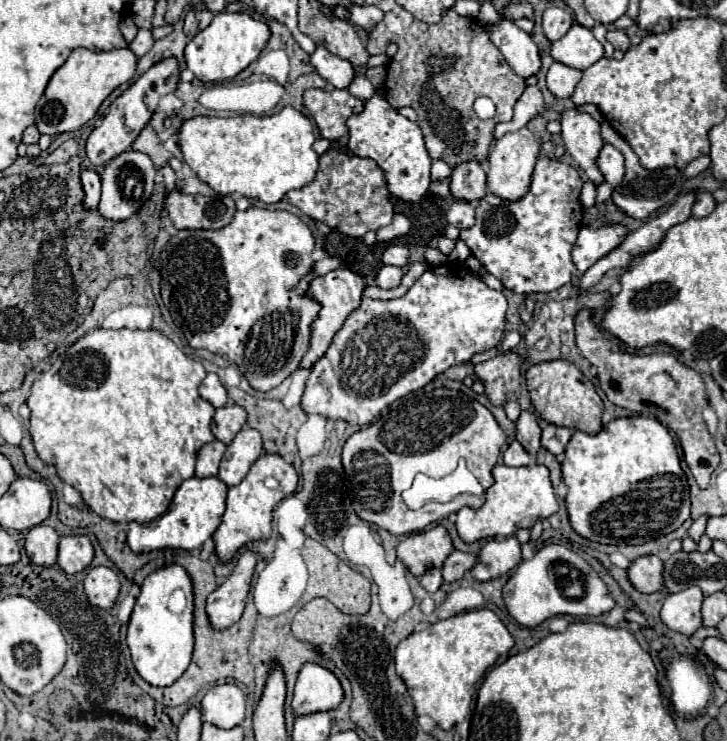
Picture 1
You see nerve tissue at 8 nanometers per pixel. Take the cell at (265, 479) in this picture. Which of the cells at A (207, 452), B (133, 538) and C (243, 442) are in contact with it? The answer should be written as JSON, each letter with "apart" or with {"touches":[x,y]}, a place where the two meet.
{"A":"apart","B":{"touches":[223,512]},"C":{"touches":[247,472]}}

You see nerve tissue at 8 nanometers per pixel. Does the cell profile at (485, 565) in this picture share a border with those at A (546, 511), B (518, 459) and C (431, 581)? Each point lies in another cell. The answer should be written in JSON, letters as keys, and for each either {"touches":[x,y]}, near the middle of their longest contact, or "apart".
{"A":{"touches":[505,536]},"B":"apart","C":"apart"}

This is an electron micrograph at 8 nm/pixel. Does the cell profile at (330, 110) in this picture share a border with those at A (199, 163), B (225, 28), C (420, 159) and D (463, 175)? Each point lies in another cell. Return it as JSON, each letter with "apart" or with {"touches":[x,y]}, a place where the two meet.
{"A":{"touches":[314,125]},"B":"apart","C":{"touches":[350,116]},"D":"apart"}

